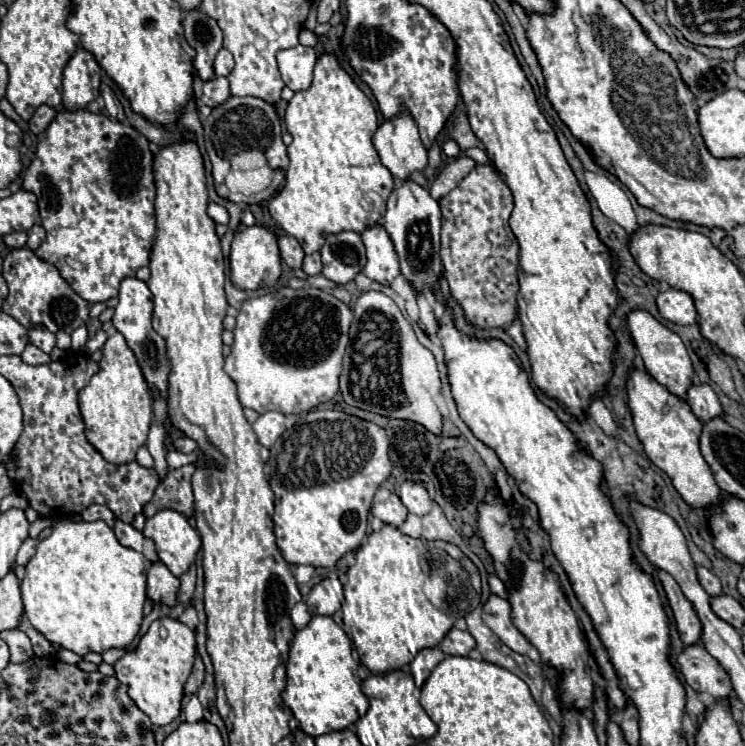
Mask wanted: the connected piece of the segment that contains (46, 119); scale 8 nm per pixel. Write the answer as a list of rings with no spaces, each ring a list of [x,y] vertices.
[[[41,105],[37,111],[35,111],[35,115],[31,117],[31,121],[29,121],[29,129],[35,133],[35,135],[41,135],[45,129],[47,129],[47,125],[51,123],[51,119],[55,117],[55,109],[53,107],[47,107],[47,105]]]

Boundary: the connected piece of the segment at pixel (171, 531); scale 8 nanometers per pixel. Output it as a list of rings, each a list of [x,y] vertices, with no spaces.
[[[171,509],[157,511],[147,519],[143,535],[155,541],[159,559],[175,577],[181,577],[193,565],[201,547],[201,537],[197,537],[199,533],[181,513]]]

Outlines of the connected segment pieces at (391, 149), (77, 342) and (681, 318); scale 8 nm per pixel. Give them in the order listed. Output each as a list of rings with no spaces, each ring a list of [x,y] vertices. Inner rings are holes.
[[[403,113],[391,121],[383,121],[373,137],[381,163],[391,171],[393,179],[409,181],[415,171],[425,171],[427,149],[419,139],[419,131],[409,113]]]
[[[83,325],[83,327],[79,327],[79,329],[75,329],[73,333],[71,333],[71,337],[73,337],[73,345],[71,345],[71,349],[75,349],[75,351],[79,351],[79,349],[83,349],[83,345],[87,343],[87,327]]]
[[[665,287],[657,295],[657,307],[659,307],[659,315],[675,325],[693,325],[697,321],[693,299],[685,291]]]

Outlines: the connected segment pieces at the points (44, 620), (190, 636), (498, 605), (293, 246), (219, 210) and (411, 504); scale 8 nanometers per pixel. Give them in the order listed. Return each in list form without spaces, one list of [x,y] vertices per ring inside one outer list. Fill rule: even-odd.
[[[55,521],[53,533],[39,541],[37,553],[25,567],[27,575],[21,581],[25,617],[41,635],[45,635],[47,641],[81,657],[89,651],[103,653],[111,647],[127,647],[141,627],[149,567],[151,563],[141,553],[119,545],[113,529],[105,521]]]
[[[157,619],[151,623],[149,631],[141,637],[133,651],[127,651],[113,667],[115,677],[129,685],[129,697],[135,705],[151,719],[153,725],[169,725],[181,711],[183,687],[193,669],[195,659],[195,633],[175,619]],[[165,629],[167,635],[161,637],[159,631]]]
[[[491,595],[489,601],[483,605],[483,621],[495,635],[509,647],[515,649],[519,655],[527,655],[531,643],[521,635],[521,631],[513,625],[511,619],[511,605],[507,599]]]
[[[281,235],[279,237],[279,249],[281,249],[281,257],[283,261],[291,267],[291,269],[299,269],[303,265],[303,249],[301,245],[297,243],[297,239],[293,237],[287,237],[287,235]]]
[[[209,203],[209,217],[215,221],[215,223],[223,223],[223,225],[227,225],[229,223],[229,217],[227,217],[227,209],[223,209],[221,205],[217,205],[217,203]]]
[[[405,481],[405,483],[399,487],[397,495],[399,495],[399,499],[403,501],[403,505],[409,509],[409,513],[413,513],[413,515],[425,515],[425,513],[431,511],[433,501],[429,499],[425,487],[419,485],[419,483]]]

